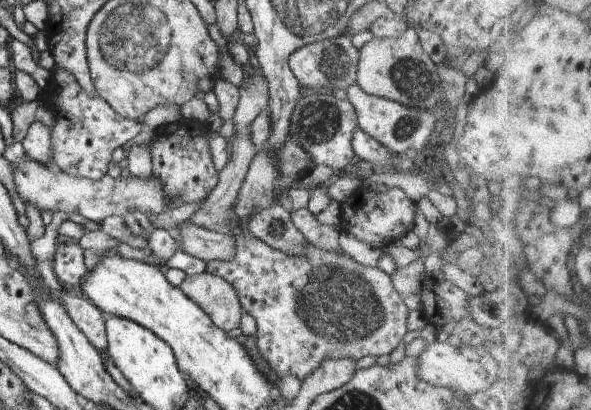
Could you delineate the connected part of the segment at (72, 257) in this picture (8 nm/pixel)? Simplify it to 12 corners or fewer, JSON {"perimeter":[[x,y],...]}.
{"perimeter":[[76,240],[59,242],[52,268],[65,288],[86,276]]}

